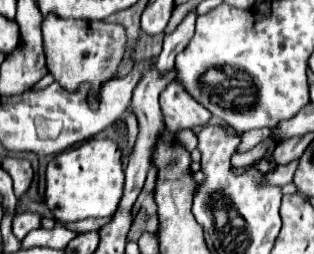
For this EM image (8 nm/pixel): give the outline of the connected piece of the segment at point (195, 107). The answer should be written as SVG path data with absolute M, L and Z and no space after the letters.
M172 80L160 94L160 108L164 116L164 126L170 134L182 128L204 126L212 118L212 114L192 96L188 96L188 92L184 92L184 88L176 84L176 80Z

